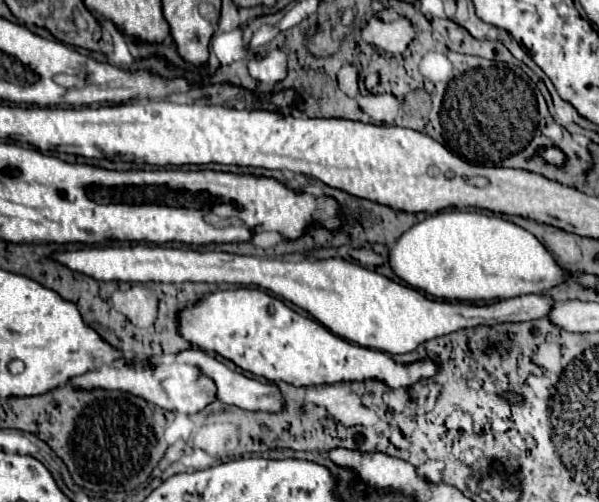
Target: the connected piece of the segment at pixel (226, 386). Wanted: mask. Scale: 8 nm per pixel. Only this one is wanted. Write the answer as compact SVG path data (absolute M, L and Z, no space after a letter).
M186 350L186 352L180 352L176 358L176 362L186 362L186 364L194 364L198 366L206 376L210 376L216 384L216 396L218 400L226 402L226 404L234 404L238 408L244 408L244 410L262 410L262 412L282 412L284 410L284 396L280 392L280 388L276 384L264 384L260 380L252 380L240 372L234 372L230 370L228 366L224 366L222 362L210 358L208 354L204 354L202 350Z

